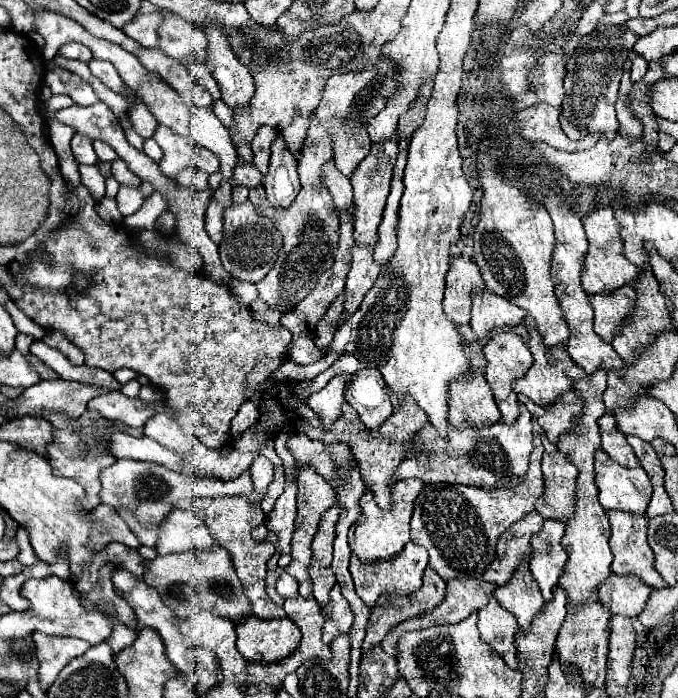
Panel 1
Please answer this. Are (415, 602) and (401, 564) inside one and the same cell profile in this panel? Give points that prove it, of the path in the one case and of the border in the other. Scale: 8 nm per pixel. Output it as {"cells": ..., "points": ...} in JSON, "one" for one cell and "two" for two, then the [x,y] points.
{"cells":"two","points":[[370,609],[385,594],[410,594],[411,592],[416,592],[416,589],[421,588],[422,577],[428,565]]}

